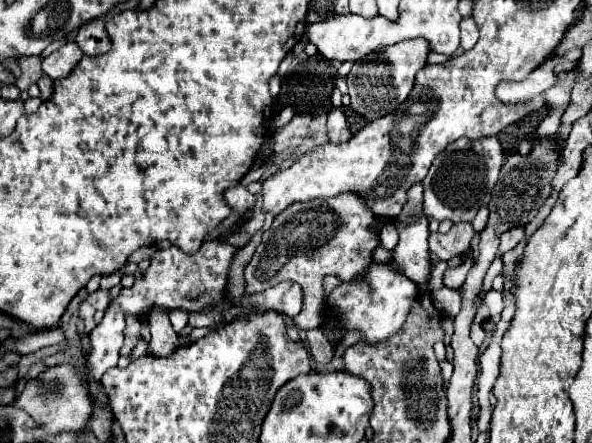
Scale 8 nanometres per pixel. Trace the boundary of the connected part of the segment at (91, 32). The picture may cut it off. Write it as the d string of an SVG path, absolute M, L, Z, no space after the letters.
M94 19L78 29L76 35L76 45L86 53L86 55L102 55L110 49L110 39L104 31L104 21Z

